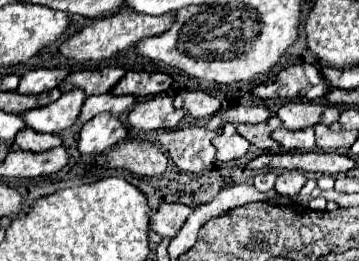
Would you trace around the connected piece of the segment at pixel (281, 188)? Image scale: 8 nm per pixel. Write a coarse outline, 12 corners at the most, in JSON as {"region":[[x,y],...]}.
{"region":[[299,171],[277,175],[279,195],[297,195],[307,177]]}

